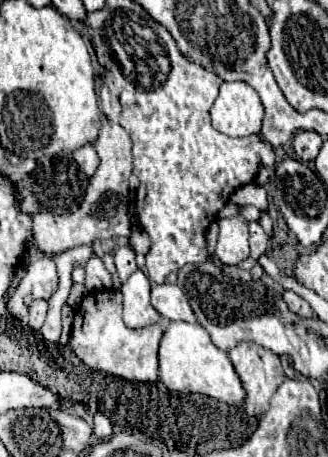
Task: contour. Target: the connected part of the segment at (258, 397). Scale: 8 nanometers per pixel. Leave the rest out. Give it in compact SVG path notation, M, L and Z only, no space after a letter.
M241 341L229 351L229 359L247 389L247 413L261 415L267 411L271 395L283 383L285 373L281 359L253 341Z

